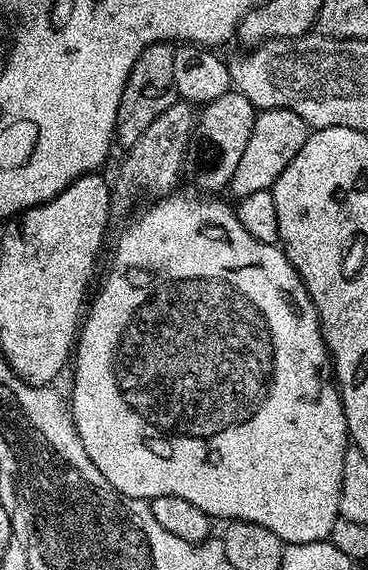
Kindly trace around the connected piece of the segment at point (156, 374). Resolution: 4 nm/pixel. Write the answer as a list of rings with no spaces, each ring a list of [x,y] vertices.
[[[171,192],[166,196],[160,197],[156,206],[151,206],[123,235],[119,238],[119,243],[115,246],[115,259],[111,262],[111,267],[107,270],[107,275],[103,278],[103,287],[99,290],[99,295],[95,298],[95,303],[91,306],[91,315],[86,315],[81,329],[77,334],[77,345],[73,350],[73,366],[75,362],[75,383],[71,386],[71,402],[69,398],[69,413],[72,422],[75,423],[75,430],[81,436],[85,444],[85,452],[89,452],[89,458],[93,464],[97,464],[97,472],[117,488],[127,498],[146,498],[148,500],[157,496],[181,496],[181,500],[189,500],[189,504],[197,504],[201,512],[210,514],[212,519],[234,520],[237,522],[252,522],[261,524],[269,528],[269,532],[277,532],[281,536],[284,544],[294,544],[297,542],[322,542],[330,539],[331,529],[335,519],[339,517],[339,497],[341,496],[341,480],[343,479],[343,461],[345,452],[349,445],[349,435],[347,433],[347,421],[343,411],[343,398],[339,395],[339,387],[333,381],[333,367],[331,365],[331,353],[327,350],[327,341],[323,338],[323,326],[319,323],[319,313],[311,299],[311,293],[307,291],[307,285],[303,282],[303,276],[293,268],[293,264],[283,253],[278,245],[262,242],[255,239],[249,231],[243,227],[236,215],[223,202],[210,202],[210,197],[186,198],[180,192]]]

